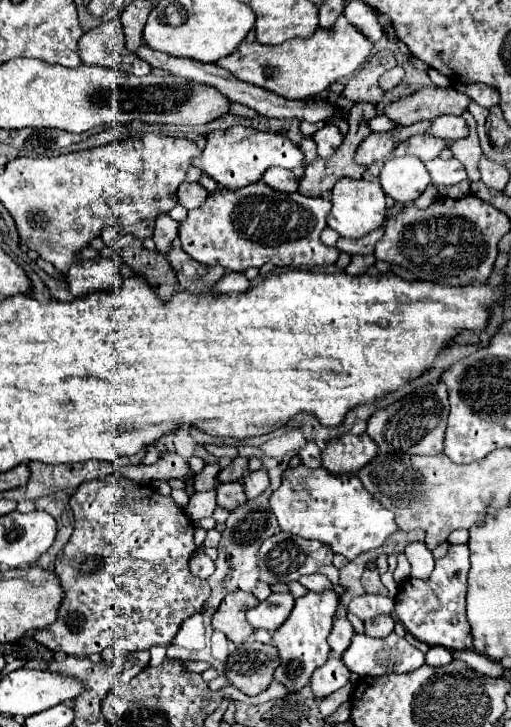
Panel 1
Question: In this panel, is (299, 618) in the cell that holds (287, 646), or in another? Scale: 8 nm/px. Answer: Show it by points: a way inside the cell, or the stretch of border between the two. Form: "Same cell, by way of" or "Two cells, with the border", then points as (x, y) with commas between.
Same cell, by way of (288, 631)

